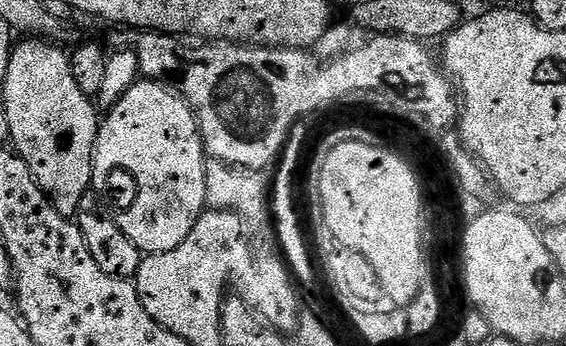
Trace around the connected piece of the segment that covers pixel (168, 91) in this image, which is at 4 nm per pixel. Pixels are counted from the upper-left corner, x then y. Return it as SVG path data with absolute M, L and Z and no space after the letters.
M137 80L103 115L96 131L96 147L92 157L92 190L104 192L115 170L125 170L136 181L136 199L128 210L115 215L116 223L139 248L141 255L170 252L190 236L190 228L208 206L206 196L206 147L200 126L188 101L171 85L151 80Z

